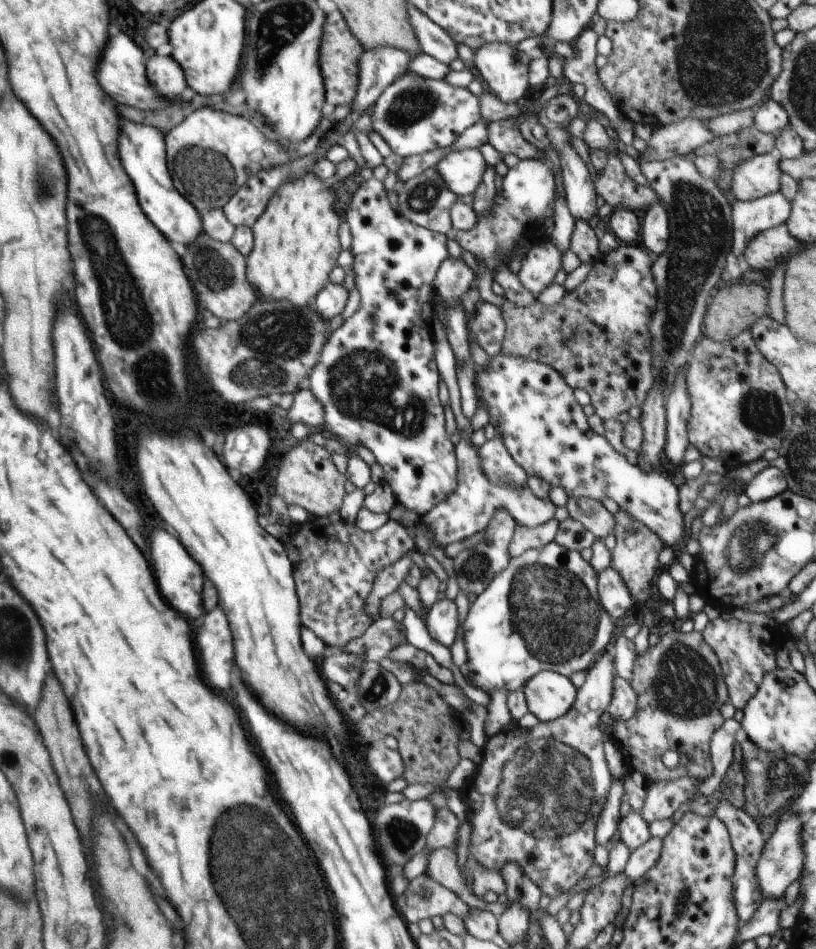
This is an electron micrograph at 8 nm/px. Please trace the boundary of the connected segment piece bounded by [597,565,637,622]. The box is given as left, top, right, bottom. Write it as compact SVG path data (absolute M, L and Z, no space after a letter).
M608 566L597 576L597 591L602 606L618 622L636 603L632 598L626 581L612 566Z

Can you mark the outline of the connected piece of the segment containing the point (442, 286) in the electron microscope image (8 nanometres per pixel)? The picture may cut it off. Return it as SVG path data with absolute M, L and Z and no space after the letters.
M448 257L437 270L433 287L440 298L458 300L476 283L474 272L463 259Z

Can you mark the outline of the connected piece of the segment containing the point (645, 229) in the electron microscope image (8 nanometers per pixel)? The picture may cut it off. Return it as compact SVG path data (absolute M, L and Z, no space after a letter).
M662 203L652 205L642 220L640 244L646 250L660 256L667 248L670 238L670 227L667 210Z

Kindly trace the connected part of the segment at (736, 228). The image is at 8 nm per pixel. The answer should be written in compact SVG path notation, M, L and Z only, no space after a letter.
M780 191L753 201L734 202L731 206L732 254L742 256L757 234L786 223L790 213L791 202Z

